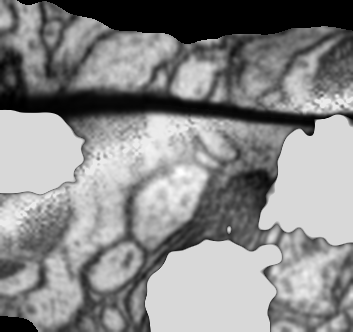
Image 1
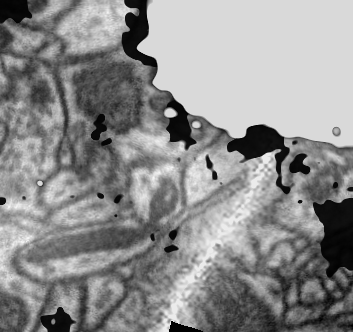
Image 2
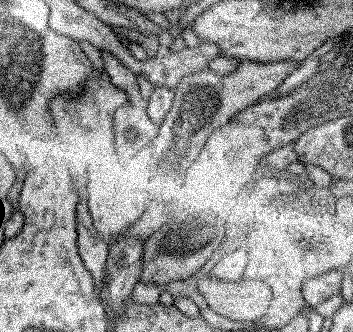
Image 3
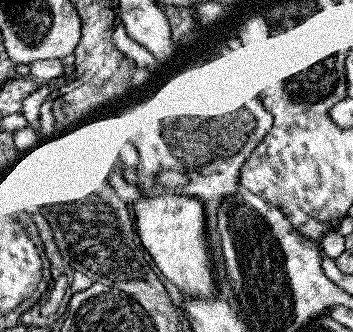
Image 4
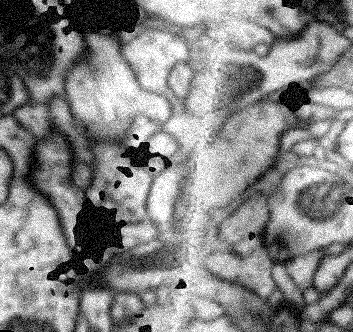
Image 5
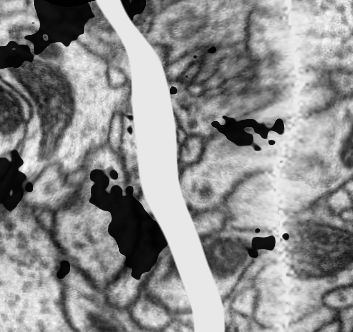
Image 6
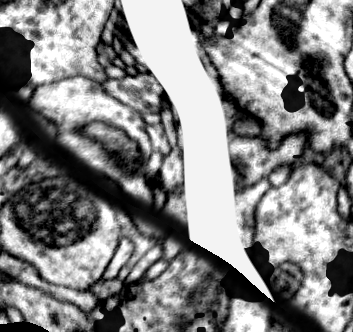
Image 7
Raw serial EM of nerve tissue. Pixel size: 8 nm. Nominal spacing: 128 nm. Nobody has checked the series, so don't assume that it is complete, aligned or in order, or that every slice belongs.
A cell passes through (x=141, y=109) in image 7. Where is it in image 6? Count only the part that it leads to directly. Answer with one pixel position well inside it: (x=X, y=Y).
(x=195, y=117)

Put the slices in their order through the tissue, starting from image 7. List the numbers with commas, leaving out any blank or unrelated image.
7, 6, 3, 5, 2, 1, 4

